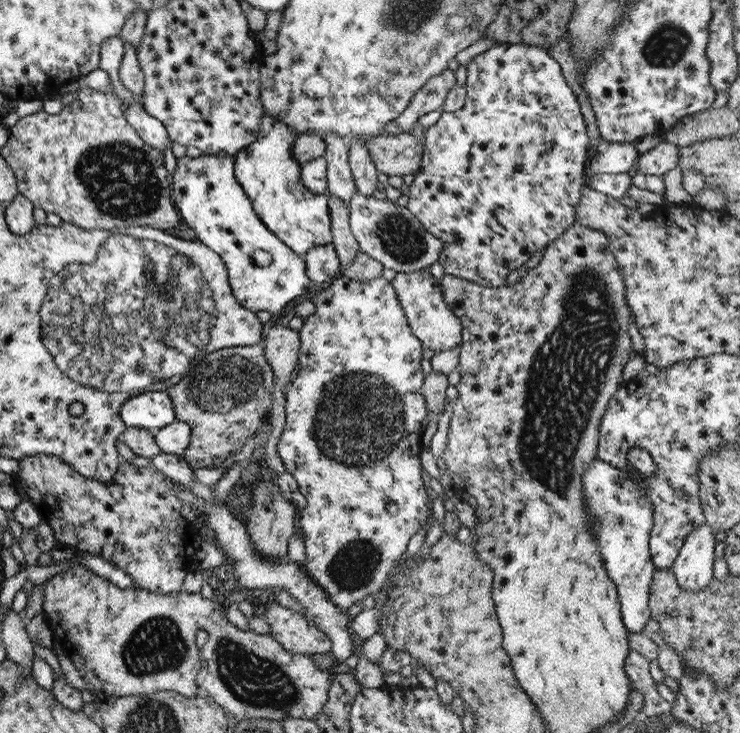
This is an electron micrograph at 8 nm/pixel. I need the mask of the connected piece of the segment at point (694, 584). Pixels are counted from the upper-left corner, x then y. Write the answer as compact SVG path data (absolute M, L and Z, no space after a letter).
M702 522L682 542L671 568L677 585L687 593L699 591L711 581L716 543L713 536L708 524Z

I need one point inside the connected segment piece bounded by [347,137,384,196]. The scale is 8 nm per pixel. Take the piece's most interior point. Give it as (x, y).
(364, 174)

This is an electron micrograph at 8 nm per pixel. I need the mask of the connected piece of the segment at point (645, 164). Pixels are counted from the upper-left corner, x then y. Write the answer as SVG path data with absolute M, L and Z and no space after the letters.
M660 139L655 147L636 157L632 172L663 176L675 168L677 152L677 147Z

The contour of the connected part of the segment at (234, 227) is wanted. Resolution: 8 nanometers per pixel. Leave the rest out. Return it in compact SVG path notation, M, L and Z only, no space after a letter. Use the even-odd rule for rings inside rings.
M186 154L176 158L176 165L169 179L172 203L183 222L195 233L196 240L210 248L223 261L226 268L230 291L235 300L251 312L265 310L271 315L283 310L289 302L297 300L301 294L313 292L314 284L307 278L304 259L287 248L254 214L245 191L234 177L233 155L199 155L191 158ZM253 250L263 250L271 256L271 263L265 267L255 265L251 259Z

